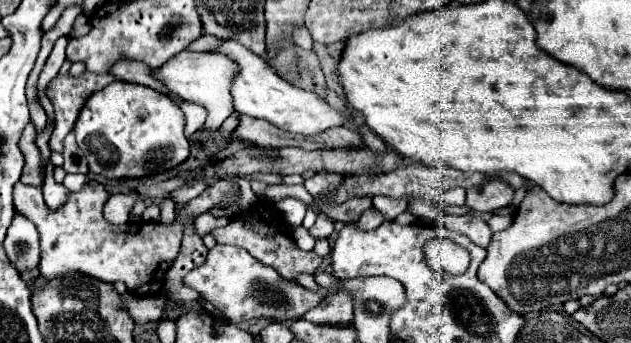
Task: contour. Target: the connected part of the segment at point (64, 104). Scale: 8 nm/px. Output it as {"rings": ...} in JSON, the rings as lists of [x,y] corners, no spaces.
{"rings":[[[82,72],[78,78],[66,74],[50,80],[48,98],[52,102],[55,118],[54,132],[48,142],[52,152],[62,152],[62,140],[74,128],[74,122],[86,98],[96,90],[106,88],[110,82],[114,82],[114,76],[110,72],[108,74]]]}

